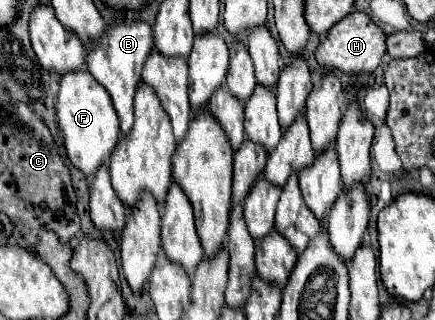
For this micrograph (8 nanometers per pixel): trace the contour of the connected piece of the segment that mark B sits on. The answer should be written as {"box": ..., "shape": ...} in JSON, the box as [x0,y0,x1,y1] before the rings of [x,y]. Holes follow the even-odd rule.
{"box":[87,21,153,133],"shape":[[[119,21],[107,27],[103,37],[89,49],[87,53],[87,69],[91,75],[109,91],[113,105],[117,109],[119,121],[121,121],[121,131],[129,133],[133,125],[133,95],[137,89],[137,83],[141,81],[141,69],[145,59],[151,53],[153,47],[153,31],[151,25],[145,21]],[[105,33],[107,33],[107,45],[105,45]],[[115,65],[119,65],[115,69]]]}

